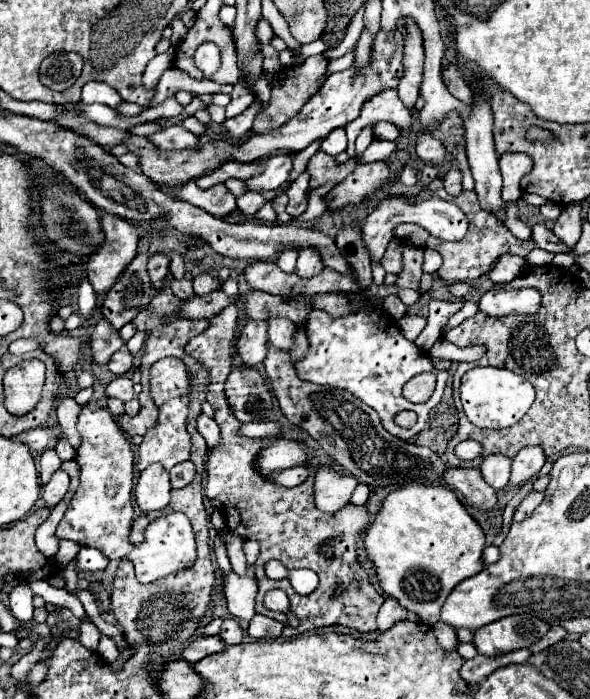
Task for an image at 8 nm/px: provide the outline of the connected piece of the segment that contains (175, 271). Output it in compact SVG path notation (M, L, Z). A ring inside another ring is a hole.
M170 252L170 272L174 278L184 278L184 262L178 252Z

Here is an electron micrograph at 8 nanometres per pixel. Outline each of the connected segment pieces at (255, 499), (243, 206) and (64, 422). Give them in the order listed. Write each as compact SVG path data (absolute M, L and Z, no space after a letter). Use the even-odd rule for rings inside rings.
M230 304L220 314L216 314L210 320L208 330L194 336L186 344L186 354L190 354L194 360L204 364L210 372L208 380L208 402L214 408L214 420L220 426L220 446L212 448L208 452L206 462L206 496L224 502L224 516L228 528L242 536L252 538L260 542L260 556L256 560L256 578L260 580L260 590L256 596L256 612L270 616L284 624L284 638L294 638L302 632L312 632L324 626L346 626L350 630L358 632L374 632L376 630L376 614L384 602L384 596L376 592L376 588L370 584L368 574L358 564L356 556L356 544L362 540L366 528L370 526L370 514L364 506L344 506L336 514L320 512L314 504L314 474L310 470L310 476L304 484L296 488L284 488L274 482L270 482L266 476L262 476L256 470L256 456L262 448L260 438L244 438L238 434L240 422L232 416L228 402L224 398L224 382L230 374L232 364L232 340L234 340L234 328L238 320L238 306ZM268 560L280 560L288 570L292 568L310 568L320 576L318 588L308 596L298 596L294 588L290 588L290 580L268 580L264 574L264 562ZM282 588L290 598L292 612L300 618L298 628L288 626L286 614L278 614L272 610L266 610L262 604L262 598L268 590Z
M246 192L246 194L242 194L240 198L236 198L236 202L238 202L238 208L240 208L240 212L246 216L246 218L252 218L266 202L270 202L268 198L264 198L262 194L256 194L256 192Z
M62 398L58 402L56 408L56 416L58 416L58 424L60 428L68 434L68 440L72 446L78 446L80 438L76 436L76 420L78 420L78 412L82 406L78 406L72 398Z

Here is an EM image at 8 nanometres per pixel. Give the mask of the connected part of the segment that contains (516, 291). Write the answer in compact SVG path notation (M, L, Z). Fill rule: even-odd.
M508 288L490 290L480 298L480 310L488 316L508 314L534 314L540 308L540 292L536 288Z

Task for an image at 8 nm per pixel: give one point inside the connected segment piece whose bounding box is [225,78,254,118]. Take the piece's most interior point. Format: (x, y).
(241, 98)

